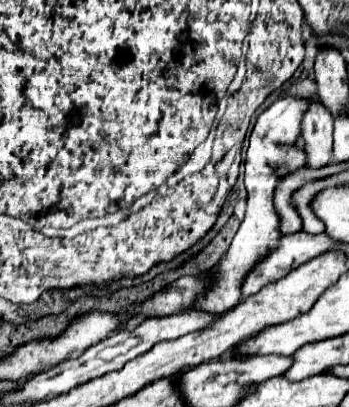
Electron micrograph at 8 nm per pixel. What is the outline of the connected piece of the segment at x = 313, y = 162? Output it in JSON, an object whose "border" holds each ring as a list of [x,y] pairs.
{"border":[[[307,99],[309,105],[305,109],[305,117],[301,121],[301,137],[303,137],[303,145],[307,151],[307,167],[323,167],[331,161],[331,147],[333,147],[333,115],[329,113],[329,109],[325,109],[325,105],[321,105],[321,101],[315,99]]]}

